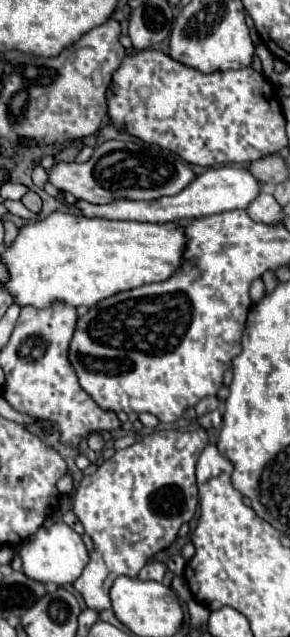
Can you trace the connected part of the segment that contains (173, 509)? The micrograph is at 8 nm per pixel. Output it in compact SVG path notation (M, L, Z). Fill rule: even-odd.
M162 429L146 435L142 441L116 451L108 461L104 461L96 473L84 475L74 493L74 515L84 525L86 533L92 537L96 549L90 553L90 563L84 567L82 575L74 581L76 591L82 595L86 607L104 611L110 609L110 587L120 575L136 577L146 561L158 551L166 549L178 535L182 523L194 517L198 505L196 487L196 461L204 447L208 445L208 435L204 429Z

